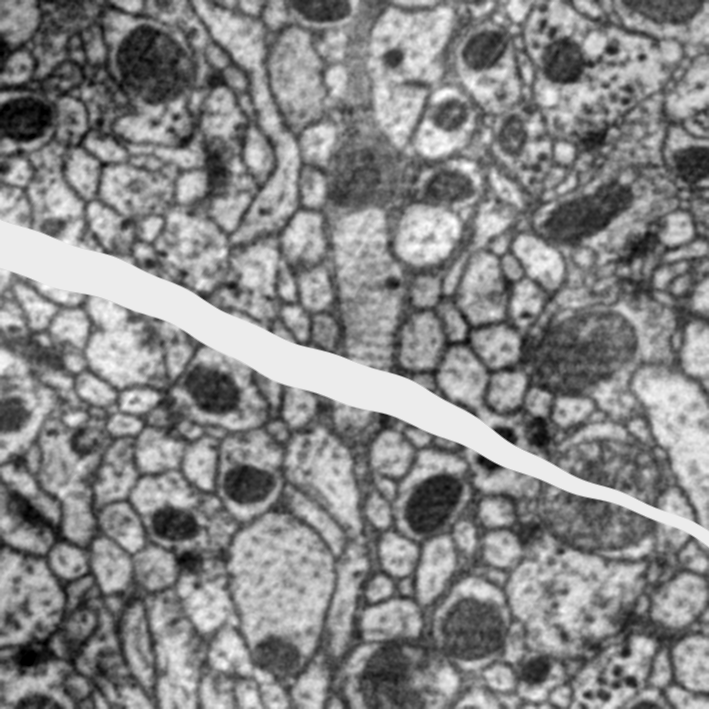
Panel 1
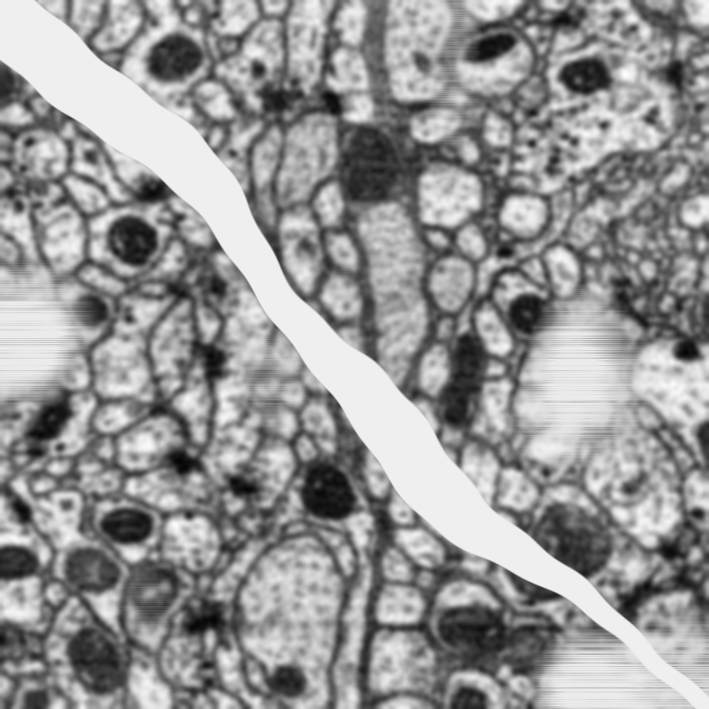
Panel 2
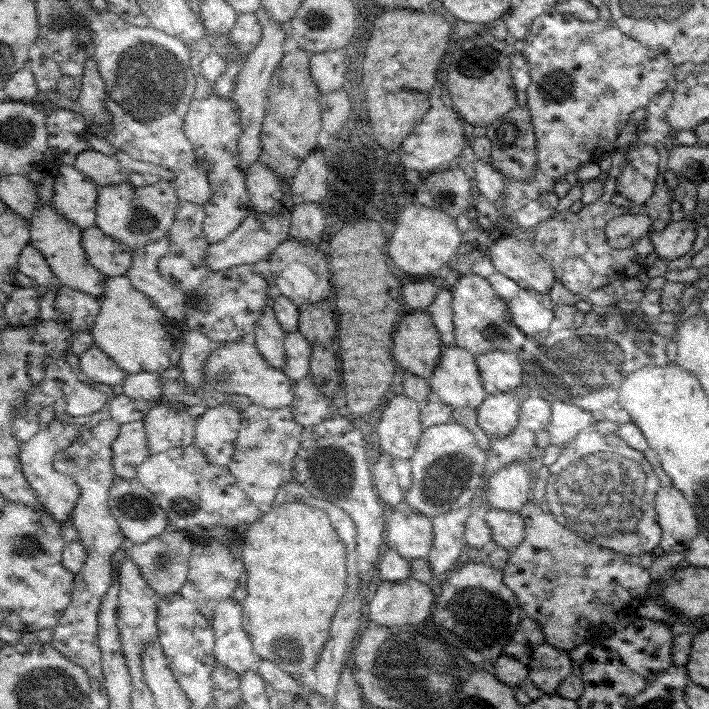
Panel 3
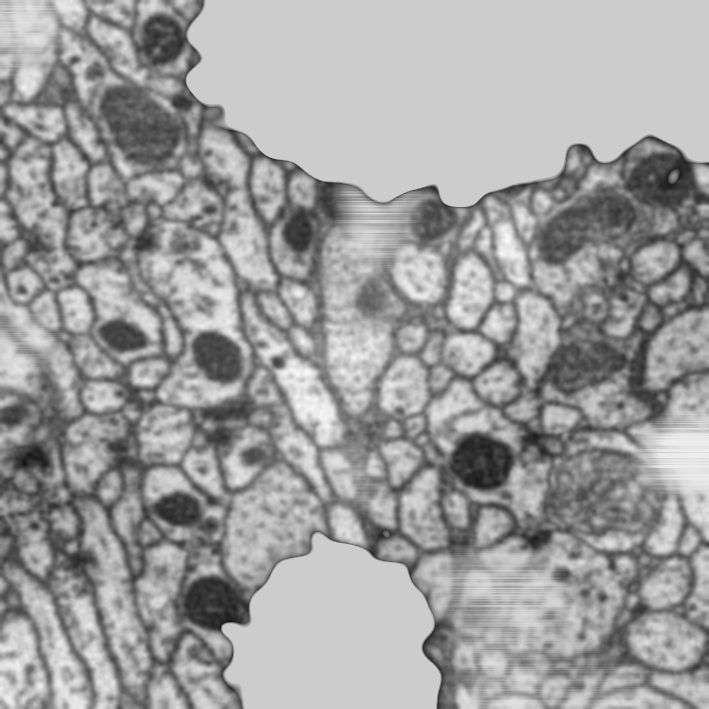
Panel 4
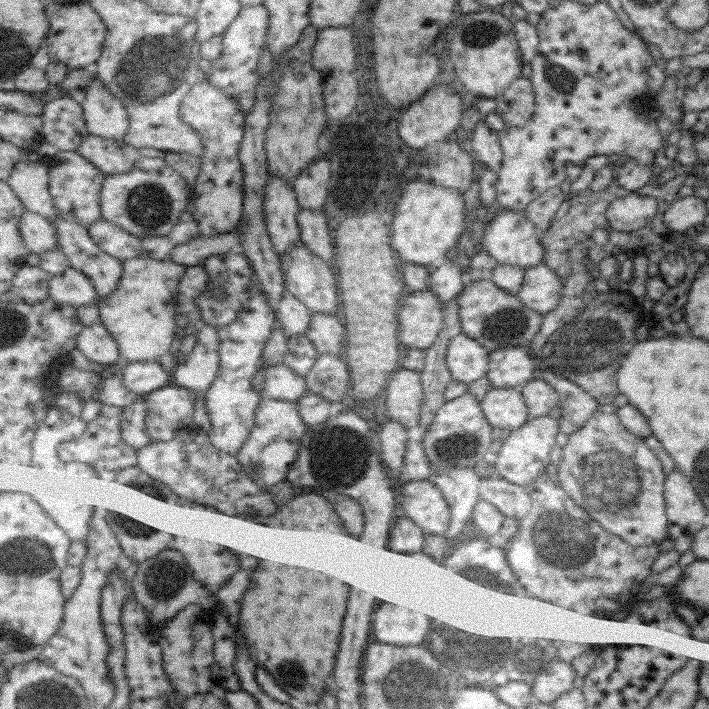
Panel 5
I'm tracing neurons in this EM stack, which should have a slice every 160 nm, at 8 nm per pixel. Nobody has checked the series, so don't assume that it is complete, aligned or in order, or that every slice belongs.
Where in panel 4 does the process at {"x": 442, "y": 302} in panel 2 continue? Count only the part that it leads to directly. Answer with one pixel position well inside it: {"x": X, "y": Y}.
{"x": 403, "y": 390}

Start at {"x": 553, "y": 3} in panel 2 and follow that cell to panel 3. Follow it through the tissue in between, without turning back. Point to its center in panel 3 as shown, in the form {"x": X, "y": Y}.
{"x": 518, "y": 21}

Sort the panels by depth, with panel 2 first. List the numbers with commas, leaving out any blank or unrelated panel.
2, 5, 3, 1, 4

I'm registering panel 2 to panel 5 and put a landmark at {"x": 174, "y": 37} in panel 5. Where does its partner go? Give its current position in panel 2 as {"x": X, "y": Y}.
{"x": 198, "y": 26}

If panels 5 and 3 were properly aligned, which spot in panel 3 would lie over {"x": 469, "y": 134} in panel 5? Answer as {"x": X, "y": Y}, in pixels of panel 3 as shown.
{"x": 466, "y": 152}

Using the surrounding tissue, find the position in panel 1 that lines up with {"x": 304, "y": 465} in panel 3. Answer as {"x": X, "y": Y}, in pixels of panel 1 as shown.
{"x": 294, "y": 487}

